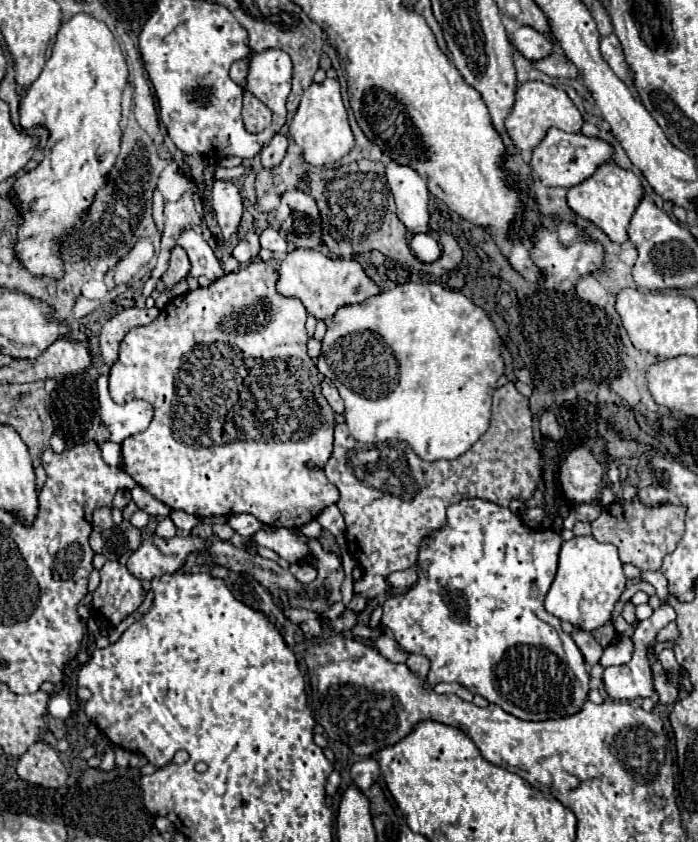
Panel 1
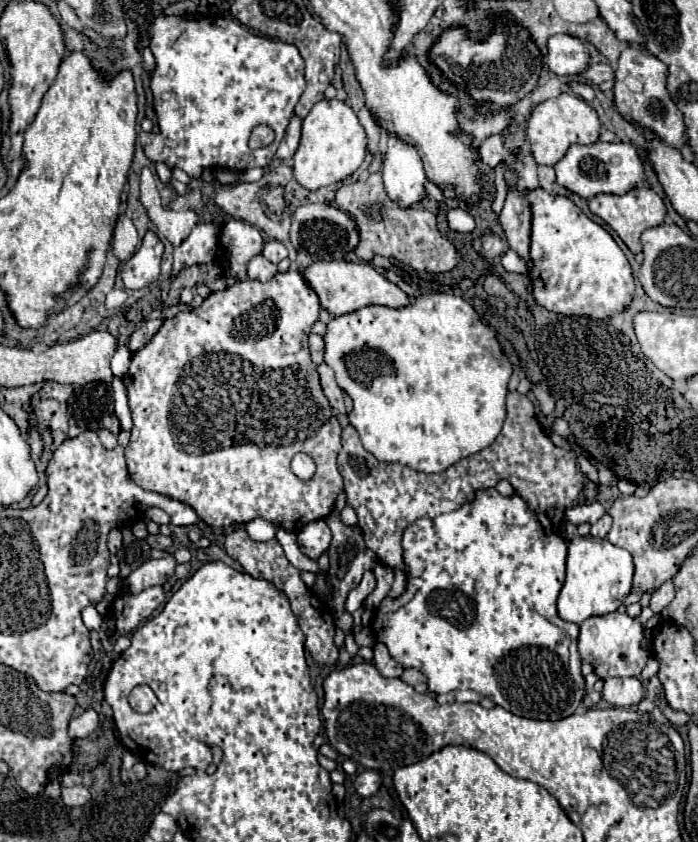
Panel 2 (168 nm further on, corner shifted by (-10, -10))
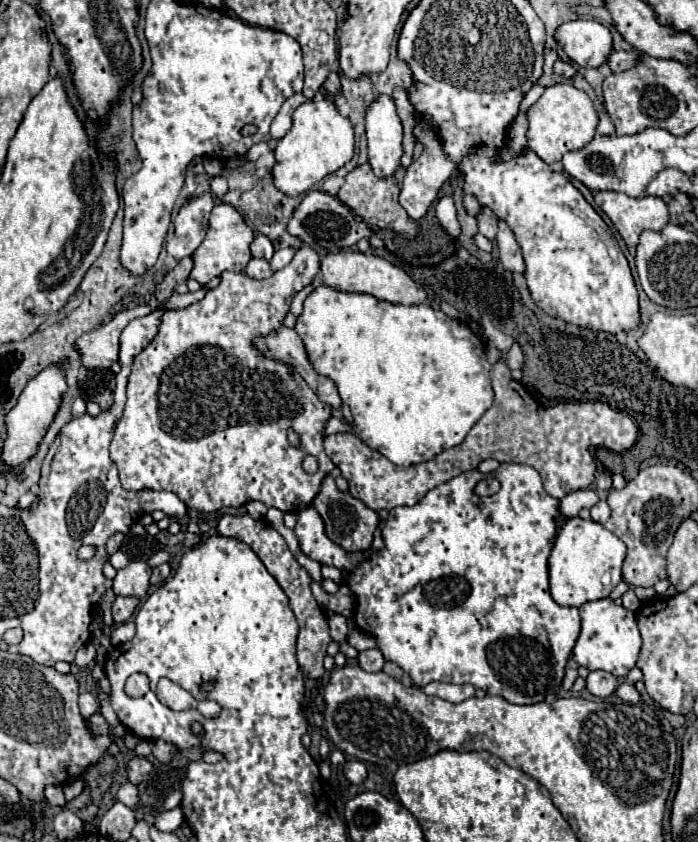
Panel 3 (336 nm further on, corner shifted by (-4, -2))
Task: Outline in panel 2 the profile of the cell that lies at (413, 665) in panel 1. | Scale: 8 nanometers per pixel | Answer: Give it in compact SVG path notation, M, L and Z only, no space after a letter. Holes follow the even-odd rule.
M406 669L400 679L404 679L408 685L412 685L418 693L426 693L426 691L428 691L428 679L426 679L426 675L424 675L422 671L418 671L418 669Z

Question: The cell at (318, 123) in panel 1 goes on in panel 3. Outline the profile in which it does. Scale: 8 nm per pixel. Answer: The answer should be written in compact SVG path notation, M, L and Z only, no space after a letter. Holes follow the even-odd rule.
M316 97L310 103L300 105L294 111L294 121L290 131L278 141L274 149L276 163L272 167L274 185L288 197L304 195L314 183L322 181L326 175L338 171L354 155L354 127L338 113L334 103L324 97Z

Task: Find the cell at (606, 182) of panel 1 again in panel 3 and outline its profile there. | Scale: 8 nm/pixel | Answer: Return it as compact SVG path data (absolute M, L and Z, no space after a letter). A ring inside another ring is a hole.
M598 191L596 205L610 217L624 243L632 249L638 245L642 231L662 231L670 219L668 207L660 197L628 197L616 191Z

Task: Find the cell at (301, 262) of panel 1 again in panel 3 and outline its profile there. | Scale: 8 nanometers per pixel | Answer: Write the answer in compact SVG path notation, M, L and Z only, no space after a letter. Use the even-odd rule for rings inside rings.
M341 249L336 253L328 253L322 259L320 269L322 269L322 281L340 291L368 293L368 295L374 295L376 299L402 303L402 305L420 305L420 303L426 303L428 299L426 289L420 287L404 269L392 265L390 261L378 255L366 255L358 250Z

